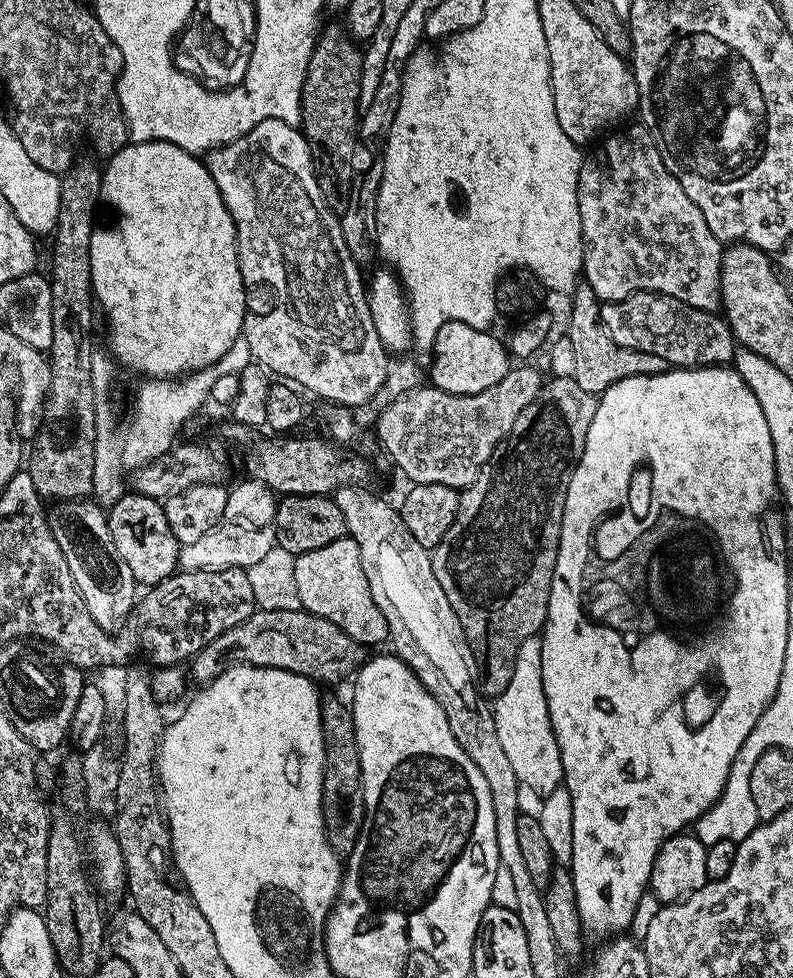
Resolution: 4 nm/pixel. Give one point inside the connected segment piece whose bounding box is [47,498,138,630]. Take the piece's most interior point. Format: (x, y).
(80, 526)

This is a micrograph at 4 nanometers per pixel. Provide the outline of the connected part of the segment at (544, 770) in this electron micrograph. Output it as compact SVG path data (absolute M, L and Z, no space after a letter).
M539 635L526 638L522 642L514 666L514 678L510 678L510 686L506 686L503 694L495 697L492 717L494 726L498 730L498 742L502 742L502 750L506 754L506 759L510 761L510 766L514 766L514 774L518 774L518 782L526 783L540 796L545 797L554 794L554 790L561 787L564 771L562 770L562 754L558 750L558 738L552 729L550 710L542 684L542 648L543 642Z

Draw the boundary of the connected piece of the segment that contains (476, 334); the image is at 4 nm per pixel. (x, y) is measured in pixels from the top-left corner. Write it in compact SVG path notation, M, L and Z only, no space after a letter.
M457 320L443 323L435 334L430 349L431 385L451 396L465 396L482 393L483 390L494 386L495 382L500 382L512 367L512 360L507 345L492 334L494 333L467 326L466 323Z

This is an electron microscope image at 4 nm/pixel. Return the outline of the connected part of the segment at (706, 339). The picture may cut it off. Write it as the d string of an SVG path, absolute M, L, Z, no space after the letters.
M635 292L625 300L601 303L600 321L618 346L654 354L670 366L728 366L734 360L734 337L719 315L703 312L666 294Z

